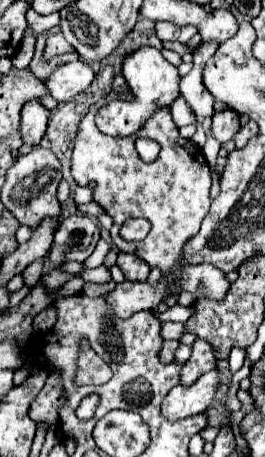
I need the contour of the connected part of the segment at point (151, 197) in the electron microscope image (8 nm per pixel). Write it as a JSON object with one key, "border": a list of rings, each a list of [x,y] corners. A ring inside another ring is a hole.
{"border":[[[111,91],[94,103],[88,113],[82,117],[78,125],[78,135],[72,149],[72,177],[80,187],[92,187],[94,201],[112,217],[114,225],[110,229],[110,237],[114,245],[124,253],[134,253],[144,259],[150,267],[160,267],[162,273],[168,273],[180,253],[188,237],[198,233],[202,219],[210,209],[210,171],[208,163],[194,141],[182,139],[176,123],[172,121],[170,109],[158,109],[152,119],[136,132],[136,135],[114,139],[104,135],[96,123],[94,115],[98,107],[115,100],[133,100],[132,94],[117,94]],[[138,137],[152,139],[160,145],[160,155],[152,163],[144,163],[134,149],[134,141]],[[144,217],[150,221],[150,233],[142,241],[124,241],[118,231],[126,219]]]}

